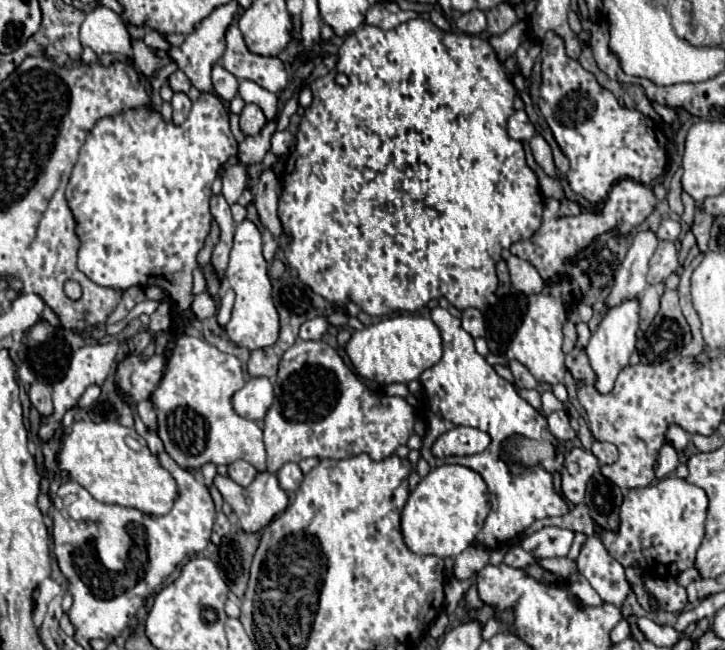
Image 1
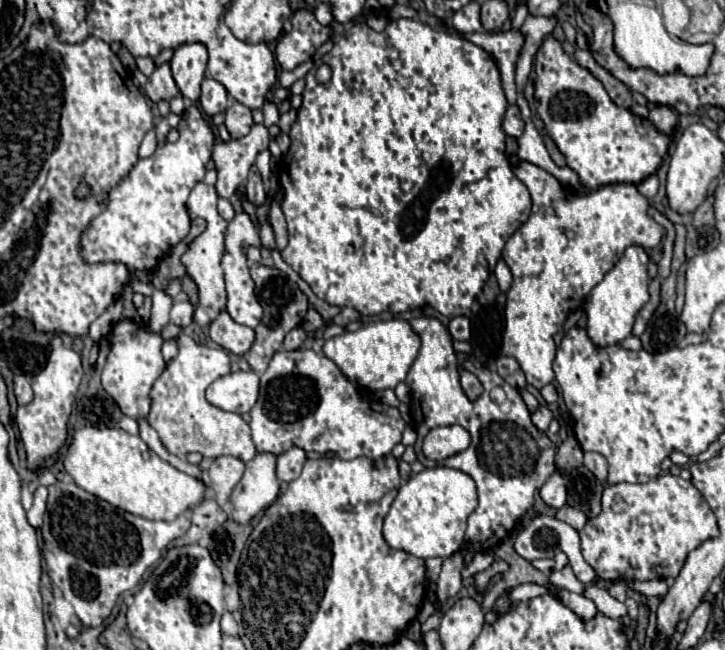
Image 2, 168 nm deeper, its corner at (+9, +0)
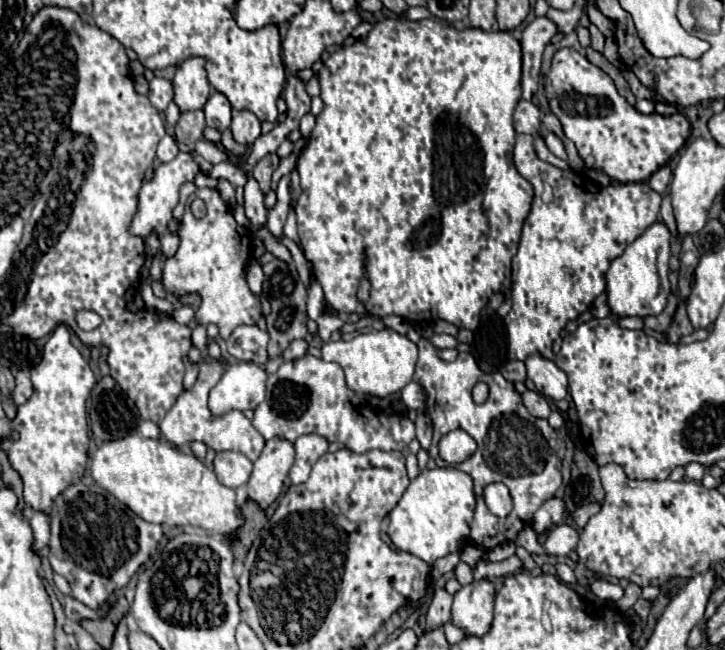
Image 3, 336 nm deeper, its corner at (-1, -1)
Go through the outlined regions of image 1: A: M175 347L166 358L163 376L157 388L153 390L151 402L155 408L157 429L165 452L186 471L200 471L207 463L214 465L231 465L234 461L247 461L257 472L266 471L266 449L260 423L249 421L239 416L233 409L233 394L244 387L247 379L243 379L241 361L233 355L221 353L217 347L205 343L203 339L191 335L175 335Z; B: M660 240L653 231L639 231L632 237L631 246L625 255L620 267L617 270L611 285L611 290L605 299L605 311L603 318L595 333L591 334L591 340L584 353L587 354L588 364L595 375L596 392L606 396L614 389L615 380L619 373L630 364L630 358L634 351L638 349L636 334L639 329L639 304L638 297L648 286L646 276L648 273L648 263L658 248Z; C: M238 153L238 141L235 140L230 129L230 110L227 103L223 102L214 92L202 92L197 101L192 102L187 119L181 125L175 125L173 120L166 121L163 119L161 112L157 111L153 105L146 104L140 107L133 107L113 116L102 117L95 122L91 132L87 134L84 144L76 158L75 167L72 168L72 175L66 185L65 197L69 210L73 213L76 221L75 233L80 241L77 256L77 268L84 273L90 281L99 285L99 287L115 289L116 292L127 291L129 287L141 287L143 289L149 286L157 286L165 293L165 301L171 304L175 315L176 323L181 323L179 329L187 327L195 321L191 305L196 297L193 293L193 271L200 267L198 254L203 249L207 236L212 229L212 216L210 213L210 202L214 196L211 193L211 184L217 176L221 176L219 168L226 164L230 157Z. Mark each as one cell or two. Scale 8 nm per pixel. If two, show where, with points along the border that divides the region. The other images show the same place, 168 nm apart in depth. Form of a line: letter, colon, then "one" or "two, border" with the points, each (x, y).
A: one
B: two, border (637, 300), (625, 300), (611, 307), (605, 314)
C: one

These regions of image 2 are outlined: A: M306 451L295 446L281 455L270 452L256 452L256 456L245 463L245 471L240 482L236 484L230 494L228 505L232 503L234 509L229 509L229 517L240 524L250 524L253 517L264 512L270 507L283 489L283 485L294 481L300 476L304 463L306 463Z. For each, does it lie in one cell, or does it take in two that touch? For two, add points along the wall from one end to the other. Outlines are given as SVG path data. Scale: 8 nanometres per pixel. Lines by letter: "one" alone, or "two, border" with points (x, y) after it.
A: two, border (277, 455), (275, 475), (282, 485)

